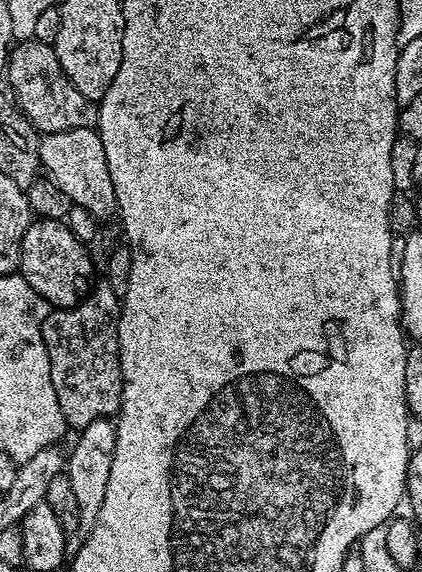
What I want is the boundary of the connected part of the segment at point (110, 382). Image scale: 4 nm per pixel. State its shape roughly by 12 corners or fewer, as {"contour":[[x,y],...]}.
{"contour":[[98,282],[42,323],[71,429],[122,405],[119,293]]}

